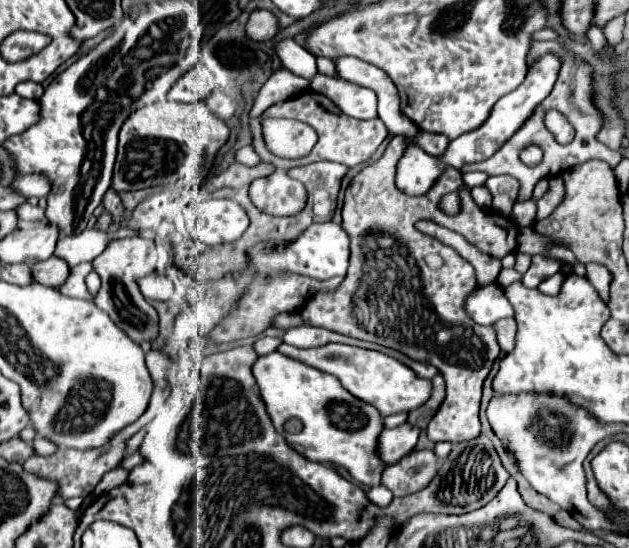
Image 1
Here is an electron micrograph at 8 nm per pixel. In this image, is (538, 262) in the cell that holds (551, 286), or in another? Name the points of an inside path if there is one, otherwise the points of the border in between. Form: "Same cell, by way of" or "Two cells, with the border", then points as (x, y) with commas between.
Two cells, with the border (538, 289), (539, 284), (541, 284), (543, 280), (550, 278), (551, 276), (553, 276), (553, 274), (556, 274), (557, 272), (561, 272)

